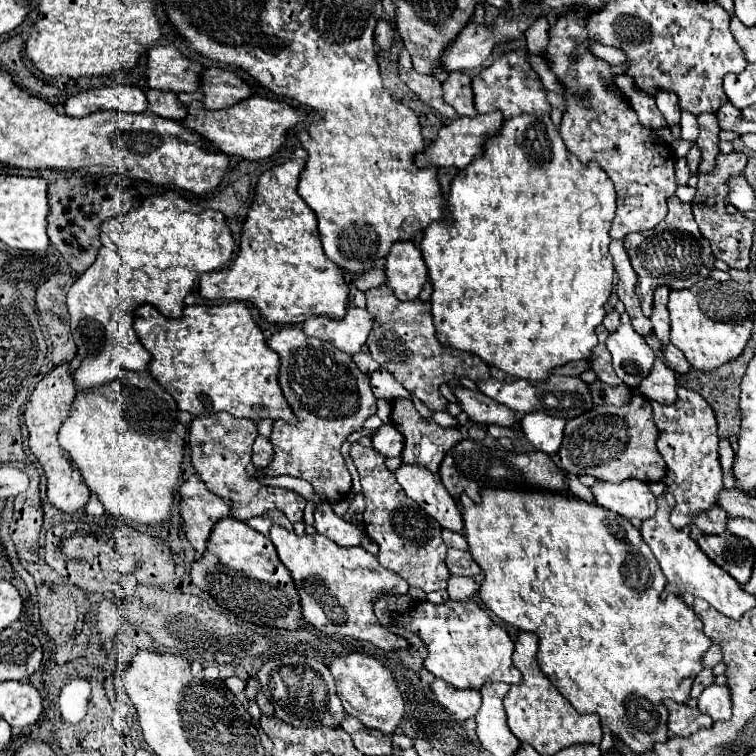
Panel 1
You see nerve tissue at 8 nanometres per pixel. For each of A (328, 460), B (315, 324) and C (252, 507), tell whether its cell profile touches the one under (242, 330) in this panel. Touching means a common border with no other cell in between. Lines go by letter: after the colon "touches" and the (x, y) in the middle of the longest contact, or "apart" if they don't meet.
A: touches (278, 382)
B: apart
C: touches (226, 412)

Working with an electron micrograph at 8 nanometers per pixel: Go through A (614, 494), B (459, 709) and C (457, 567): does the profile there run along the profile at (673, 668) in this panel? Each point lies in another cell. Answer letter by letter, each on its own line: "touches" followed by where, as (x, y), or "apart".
A: touches (616, 512)
B: apart
C: touches (475, 561)

